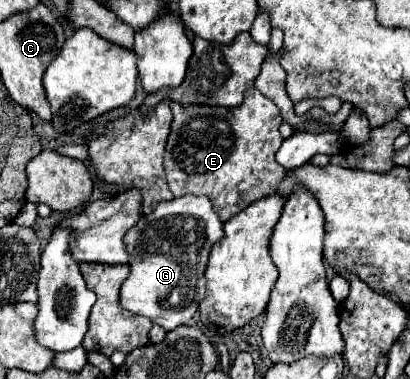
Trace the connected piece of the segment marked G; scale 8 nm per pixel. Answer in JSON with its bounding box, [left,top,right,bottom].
[119,194,223,332]

